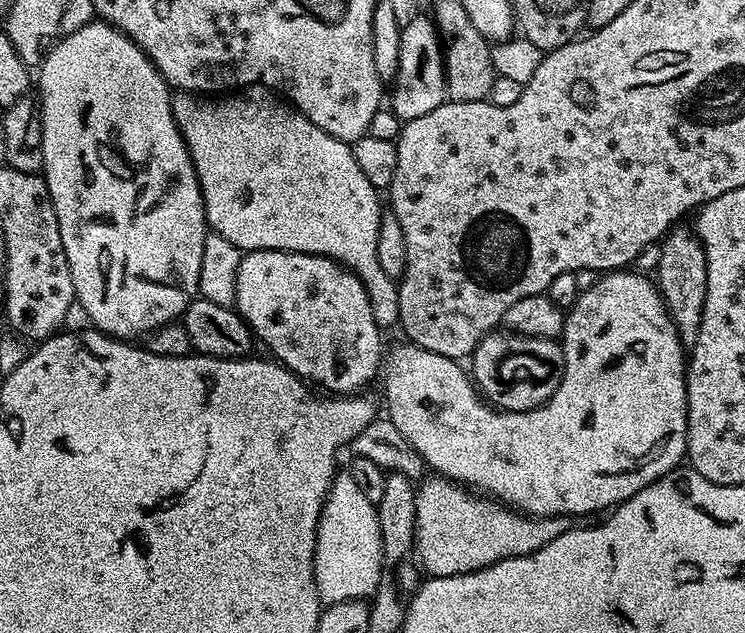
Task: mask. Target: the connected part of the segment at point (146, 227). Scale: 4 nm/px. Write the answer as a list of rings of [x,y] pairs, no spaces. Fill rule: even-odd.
[[[93,19],[91,24],[72,28],[69,36],[61,35],[47,49],[40,71],[40,121],[42,122],[42,158],[44,159],[43,180],[49,188],[53,200],[54,214],[58,214],[58,230],[62,234],[62,246],[66,250],[66,262],[70,262],[70,274],[74,282],[76,300],[84,307],[86,315],[92,319],[91,327],[97,332],[117,338],[143,337],[164,324],[173,323],[183,317],[189,304],[197,299],[200,290],[202,270],[202,246],[206,235],[204,199],[200,193],[200,183],[192,165],[192,155],[176,125],[172,109],[173,89],[163,74],[152,64],[152,59],[137,46],[124,32],[119,32],[113,24]]]

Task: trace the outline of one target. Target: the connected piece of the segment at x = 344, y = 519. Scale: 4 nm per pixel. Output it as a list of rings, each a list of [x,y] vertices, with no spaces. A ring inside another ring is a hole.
[[[347,474],[337,475],[332,481],[328,496],[322,506],[322,514],[316,527],[316,545],[314,546],[314,582],[325,605],[346,602],[347,600],[367,601],[376,593],[380,584],[381,573],[385,569],[383,558],[383,536],[379,532],[379,522],[376,517],[377,505],[370,503],[358,490],[354,478]]]

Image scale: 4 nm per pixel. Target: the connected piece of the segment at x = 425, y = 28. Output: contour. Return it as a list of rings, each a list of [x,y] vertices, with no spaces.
[[[421,14],[410,22],[410,26],[400,30],[400,49],[398,50],[398,74],[392,88],[392,112],[400,119],[407,122],[414,118],[422,118],[422,114],[430,114],[435,108],[445,103],[446,89],[444,87],[444,54],[440,37],[436,31],[435,23],[427,15]]]

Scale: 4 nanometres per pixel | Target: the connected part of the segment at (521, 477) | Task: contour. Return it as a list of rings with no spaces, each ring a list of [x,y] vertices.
[[[613,270],[601,275],[596,284],[581,291],[575,306],[567,309],[564,318],[564,334],[562,347],[564,349],[564,373],[558,390],[542,406],[529,412],[505,412],[489,406],[481,398],[478,389],[470,379],[469,373],[460,369],[455,360],[442,354],[427,352],[411,342],[396,344],[387,349],[386,359],[382,364],[382,380],[384,376],[384,396],[388,399],[387,419],[392,420],[402,437],[421,456],[423,463],[433,473],[447,476],[449,480],[464,485],[469,490],[475,490],[485,497],[491,498],[526,516],[588,516],[591,512],[607,513],[630,499],[638,490],[653,484],[659,476],[666,475],[685,459],[688,450],[688,399],[686,398],[686,348],[680,343],[680,335],[672,325],[672,319],[660,298],[659,287],[651,279],[639,276],[633,270]]]

